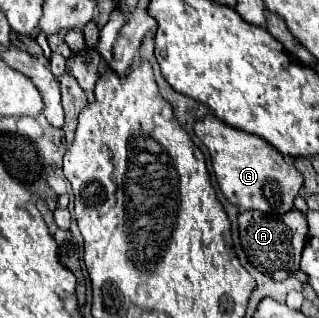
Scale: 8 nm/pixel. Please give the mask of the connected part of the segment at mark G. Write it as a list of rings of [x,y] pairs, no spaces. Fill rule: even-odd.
[[[213,114],[195,124],[195,134],[211,154],[213,170],[223,196],[241,212],[259,210],[267,214],[285,214],[293,208],[293,200],[303,186],[303,176],[269,142],[227,126]]]

